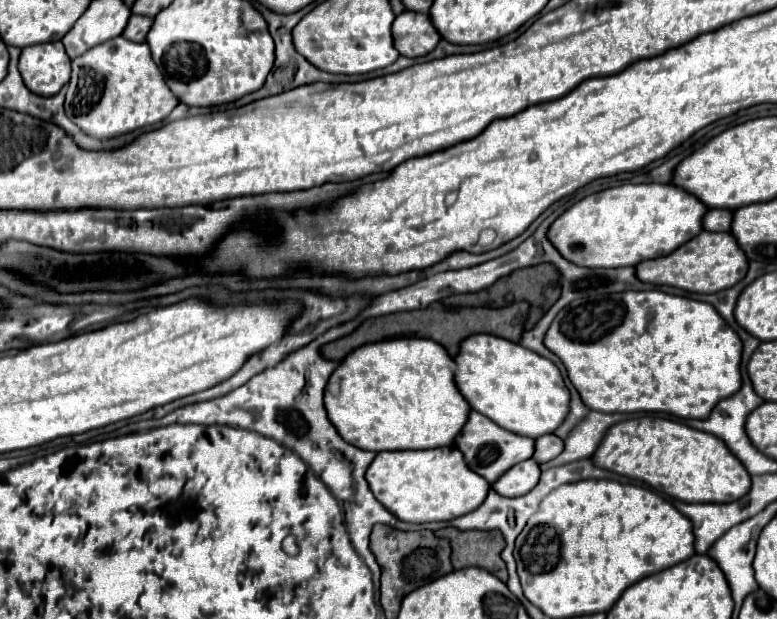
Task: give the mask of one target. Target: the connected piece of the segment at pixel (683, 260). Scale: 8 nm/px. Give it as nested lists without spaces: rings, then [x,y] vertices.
[[[706,230],[696,238],[692,238],[690,242],[682,244],[672,254],[646,260],[636,266],[636,276],[642,282],[652,282],[658,286],[662,284],[676,286],[698,294],[714,294],[732,288],[746,276],[746,272],[748,272],[748,258],[742,252],[736,238],[730,232],[706,232]]]

